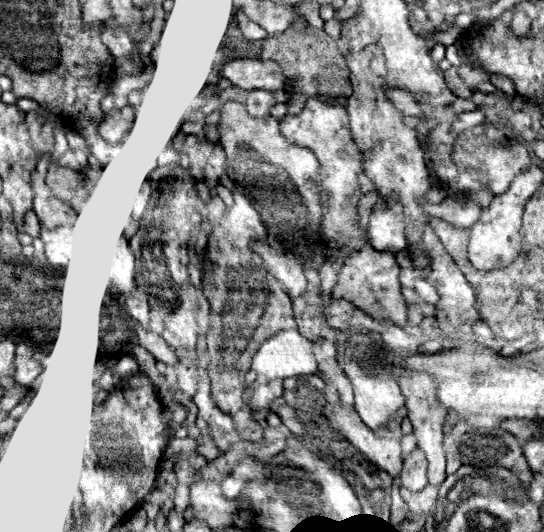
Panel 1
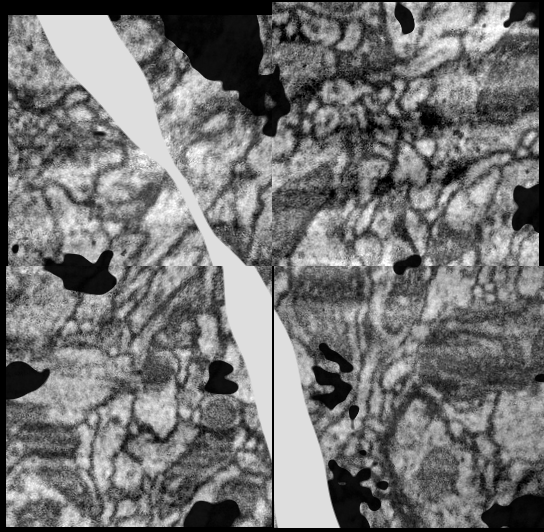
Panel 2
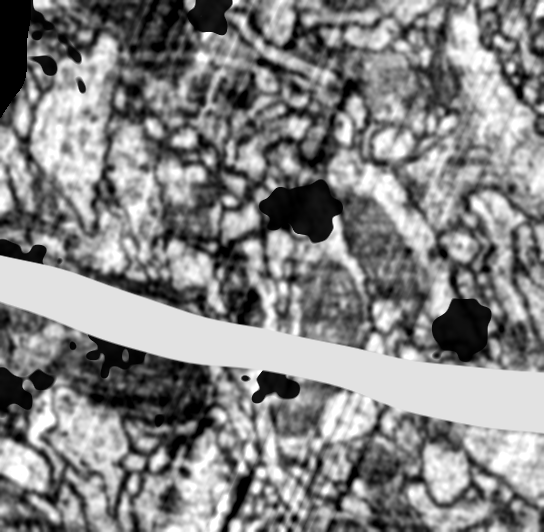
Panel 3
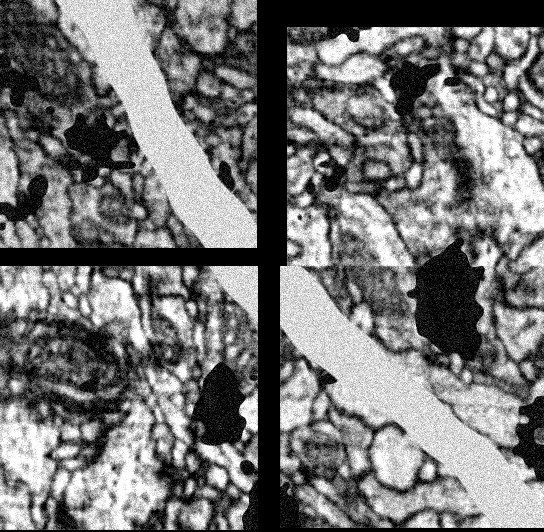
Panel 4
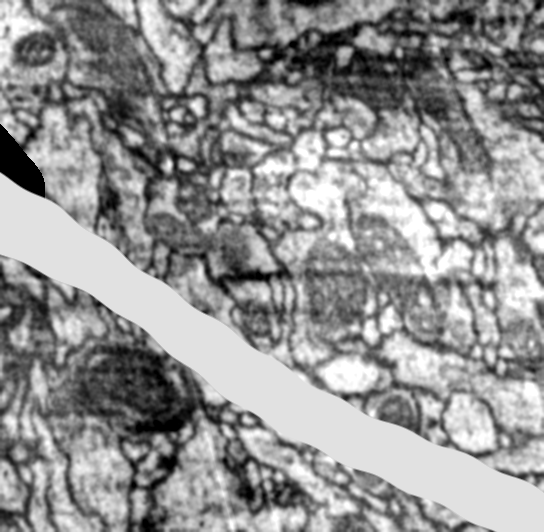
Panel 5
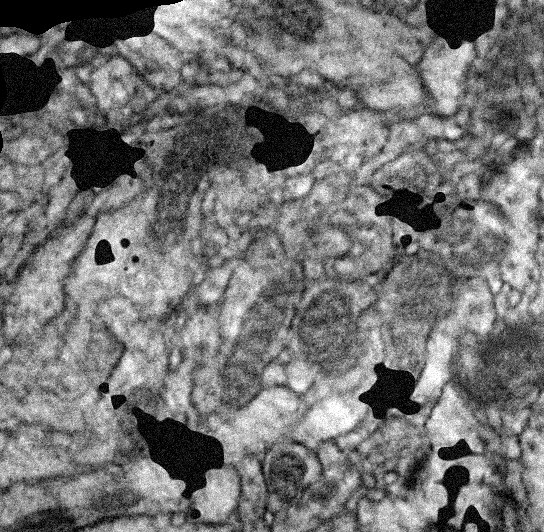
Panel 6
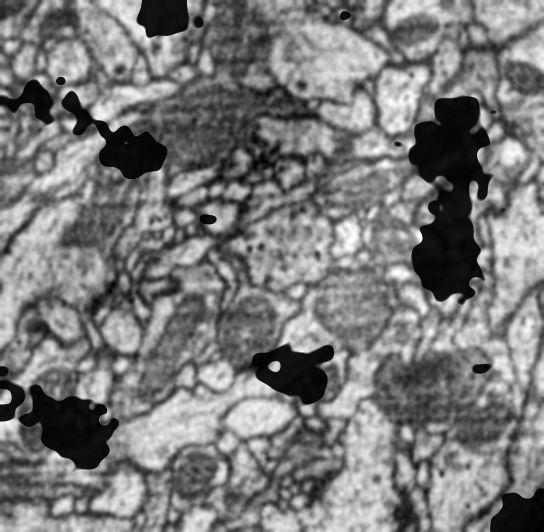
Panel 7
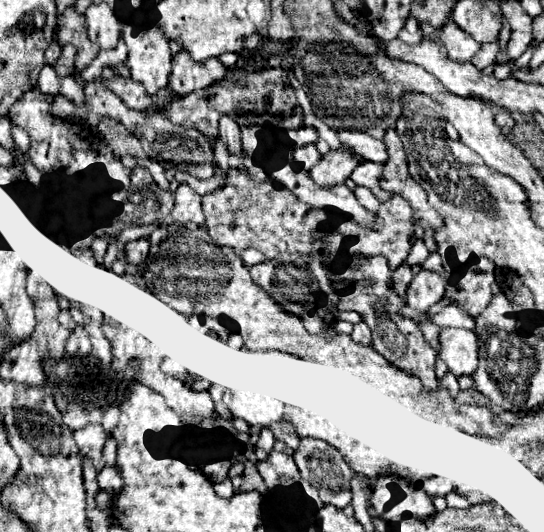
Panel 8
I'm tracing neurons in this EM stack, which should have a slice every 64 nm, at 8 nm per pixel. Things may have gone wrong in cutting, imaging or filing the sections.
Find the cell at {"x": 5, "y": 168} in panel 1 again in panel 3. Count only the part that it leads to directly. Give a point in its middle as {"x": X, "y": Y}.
{"x": 131, "y": 163}

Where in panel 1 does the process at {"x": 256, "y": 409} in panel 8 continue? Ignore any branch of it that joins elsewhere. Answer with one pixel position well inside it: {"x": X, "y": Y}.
{"x": 289, "y": 353}

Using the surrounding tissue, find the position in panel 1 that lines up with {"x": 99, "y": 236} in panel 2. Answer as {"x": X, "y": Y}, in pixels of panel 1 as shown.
{"x": 477, "y": 226}

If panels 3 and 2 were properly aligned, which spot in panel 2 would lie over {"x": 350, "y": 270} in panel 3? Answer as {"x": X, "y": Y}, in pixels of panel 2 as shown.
{"x": 296, "y": 265}

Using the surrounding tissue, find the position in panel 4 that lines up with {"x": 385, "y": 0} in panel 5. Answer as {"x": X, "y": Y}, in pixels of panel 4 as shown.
{"x": 378, "y": 32}

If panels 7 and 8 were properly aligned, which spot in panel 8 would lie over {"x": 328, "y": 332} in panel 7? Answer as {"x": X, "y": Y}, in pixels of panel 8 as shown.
{"x": 211, "y": 291}

